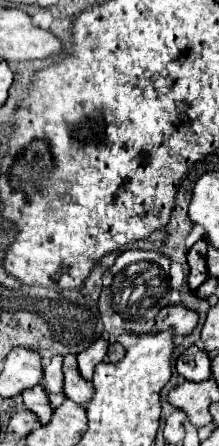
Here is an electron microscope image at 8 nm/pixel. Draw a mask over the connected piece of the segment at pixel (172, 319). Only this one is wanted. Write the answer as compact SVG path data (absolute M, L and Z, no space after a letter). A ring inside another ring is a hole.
M180 304L172 305L168 310L168 316L163 322L155 320L154 333L165 331L172 328L174 336L188 336L198 324L198 314L180 306Z

